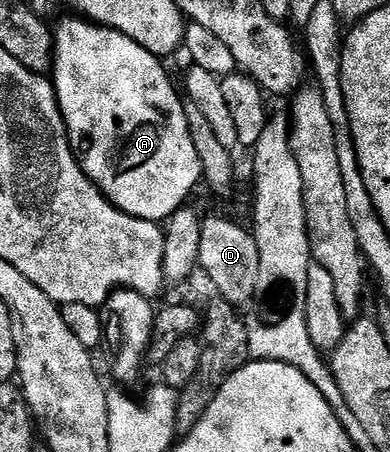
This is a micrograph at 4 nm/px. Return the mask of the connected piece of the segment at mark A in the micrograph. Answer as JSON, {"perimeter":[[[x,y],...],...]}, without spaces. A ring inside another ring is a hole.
{"perimeter":[[[64,16],[57,26],[54,26],[54,85],[56,88],[56,98],[60,102],[60,111],[64,117],[64,123],[68,129],[68,139],[72,145],[72,151],[76,153],[76,159],[80,162],[80,167],[86,172],[86,176],[96,185],[97,188],[118,209],[126,212],[132,218],[141,218],[147,222],[163,223],[172,217],[175,210],[181,209],[185,205],[184,202],[192,194],[192,189],[202,182],[202,171],[200,161],[198,160],[198,152],[194,152],[194,144],[190,141],[190,128],[186,124],[186,112],[184,111],[185,99],[182,97],[181,91],[174,83],[168,79],[168,74],[164,71],[164,66],[159,57],[150,53],[146,48],[142,48],[142,44],[138,44],[134,40],[130,40],[130,36],[126,36],[122,32],[112,30],[109,26],[100,26],[97,22],[89,22],[83,16]]]}

